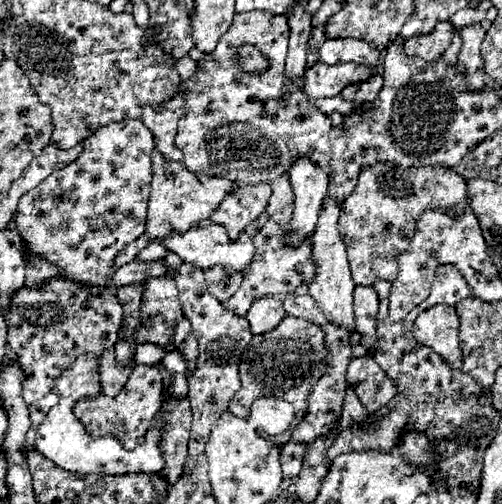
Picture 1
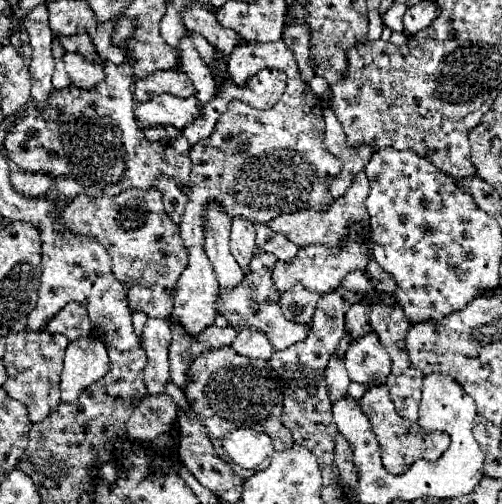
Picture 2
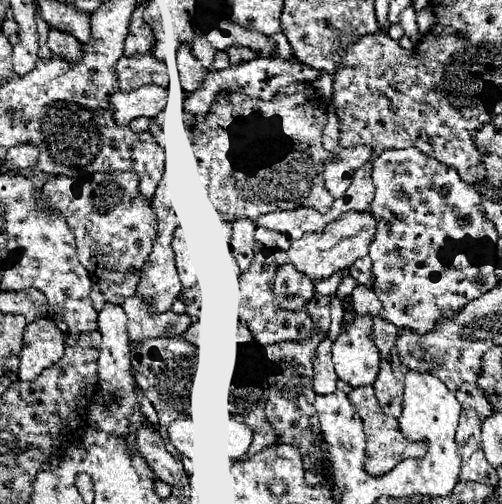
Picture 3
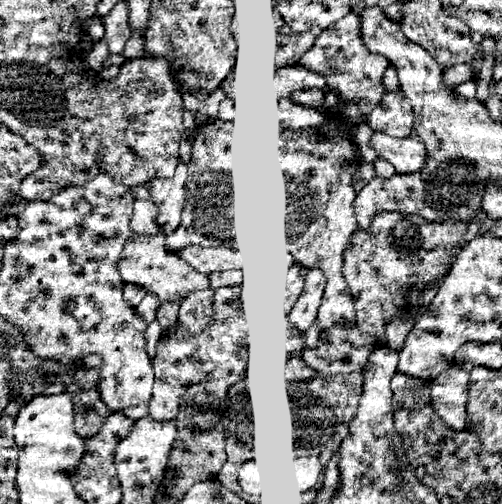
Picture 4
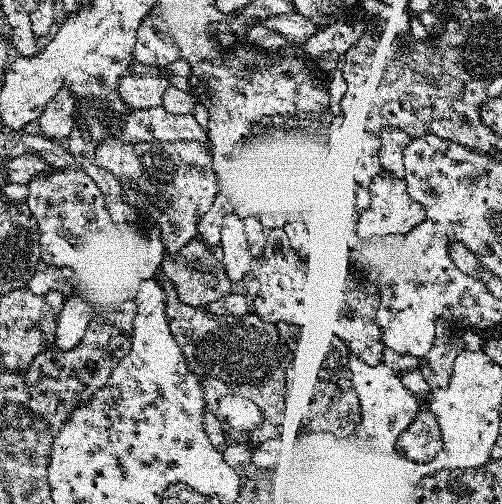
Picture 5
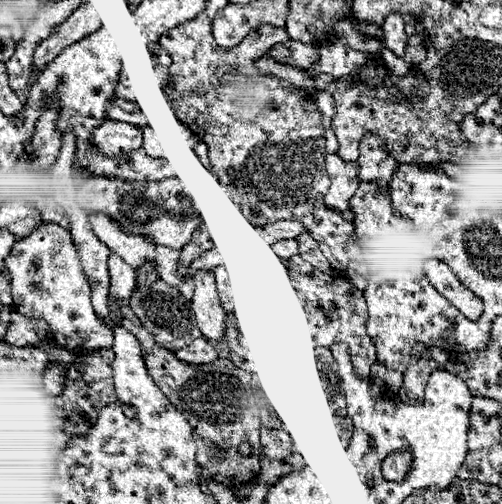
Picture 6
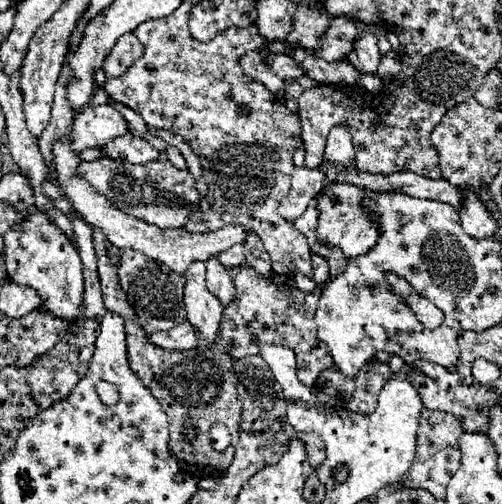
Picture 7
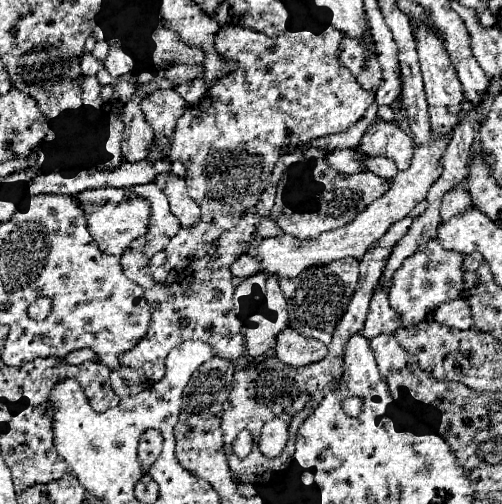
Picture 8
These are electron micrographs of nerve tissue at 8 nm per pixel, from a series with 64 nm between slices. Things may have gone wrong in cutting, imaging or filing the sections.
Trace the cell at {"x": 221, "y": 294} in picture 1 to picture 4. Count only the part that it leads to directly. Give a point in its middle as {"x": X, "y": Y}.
{"x": 194, "y": 314}

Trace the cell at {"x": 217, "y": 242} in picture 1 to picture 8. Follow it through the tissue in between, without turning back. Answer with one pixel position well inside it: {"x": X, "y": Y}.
{"x": 115, "y": 216}

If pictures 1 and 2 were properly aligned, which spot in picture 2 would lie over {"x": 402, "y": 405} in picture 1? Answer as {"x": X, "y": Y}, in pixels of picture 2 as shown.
{"x": 124, "y": 439}

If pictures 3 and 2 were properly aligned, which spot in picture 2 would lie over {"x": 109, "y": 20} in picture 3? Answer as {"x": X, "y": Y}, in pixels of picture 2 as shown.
{"x": 120, "y": 36}

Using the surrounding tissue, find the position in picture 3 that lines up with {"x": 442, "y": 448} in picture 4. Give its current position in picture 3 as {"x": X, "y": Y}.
{"x": 39, "y": 397}

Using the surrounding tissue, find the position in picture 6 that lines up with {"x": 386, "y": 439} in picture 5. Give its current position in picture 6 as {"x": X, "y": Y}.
{"x": 374, "y": 459}

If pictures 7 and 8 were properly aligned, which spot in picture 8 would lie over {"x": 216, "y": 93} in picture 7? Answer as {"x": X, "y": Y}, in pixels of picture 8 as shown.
{"x": 265, "y": 99}

